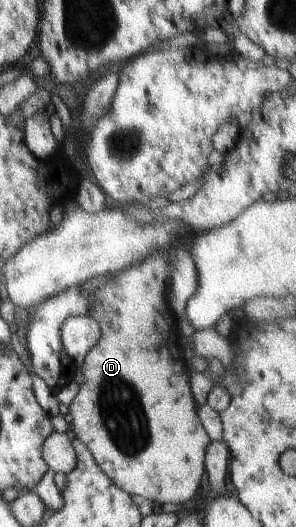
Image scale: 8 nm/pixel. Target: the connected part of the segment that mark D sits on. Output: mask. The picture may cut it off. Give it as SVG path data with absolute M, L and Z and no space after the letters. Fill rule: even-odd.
M168 250L166 252L156 252L141 264L122 270L113 274L115 277L108 281L106 285L98 288L92 293L93 303L91 309L87 312L98 322L101 329L101 338L99 342L88 352L84 358L84 363L80 369L84 376L84 383L79 386L79 392L69 405L70 413L67 417L70 424L70 435L78 438L92 452L94 459L100 466L100 469L120 488L130 495L140 495L148 501L159 502L163 505L182 505L190 501L196 491L202 475L204 475L204 458L208 444L211 442L209 435L206 433L202 422L198 417L198 405L196 405L191 387L189 386L189 371L187 367L184 348L180 345L179 337L182 335L177 315L172 309L169 302L169 267L168 267Z

